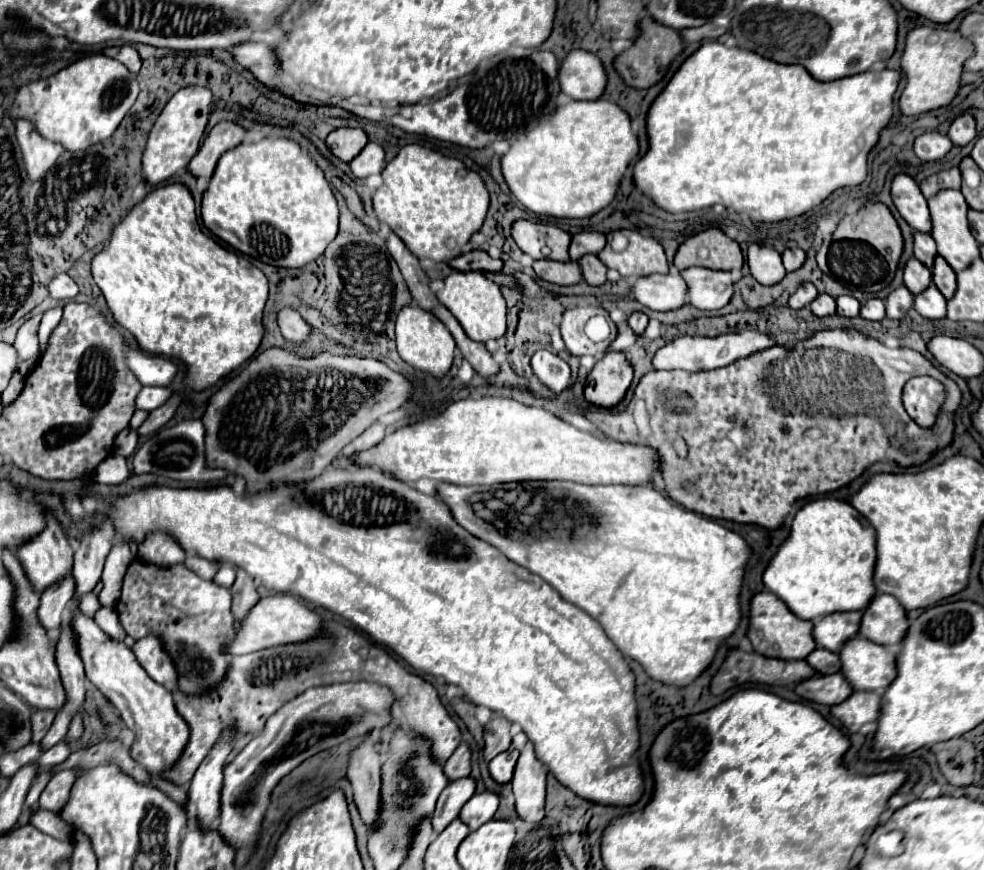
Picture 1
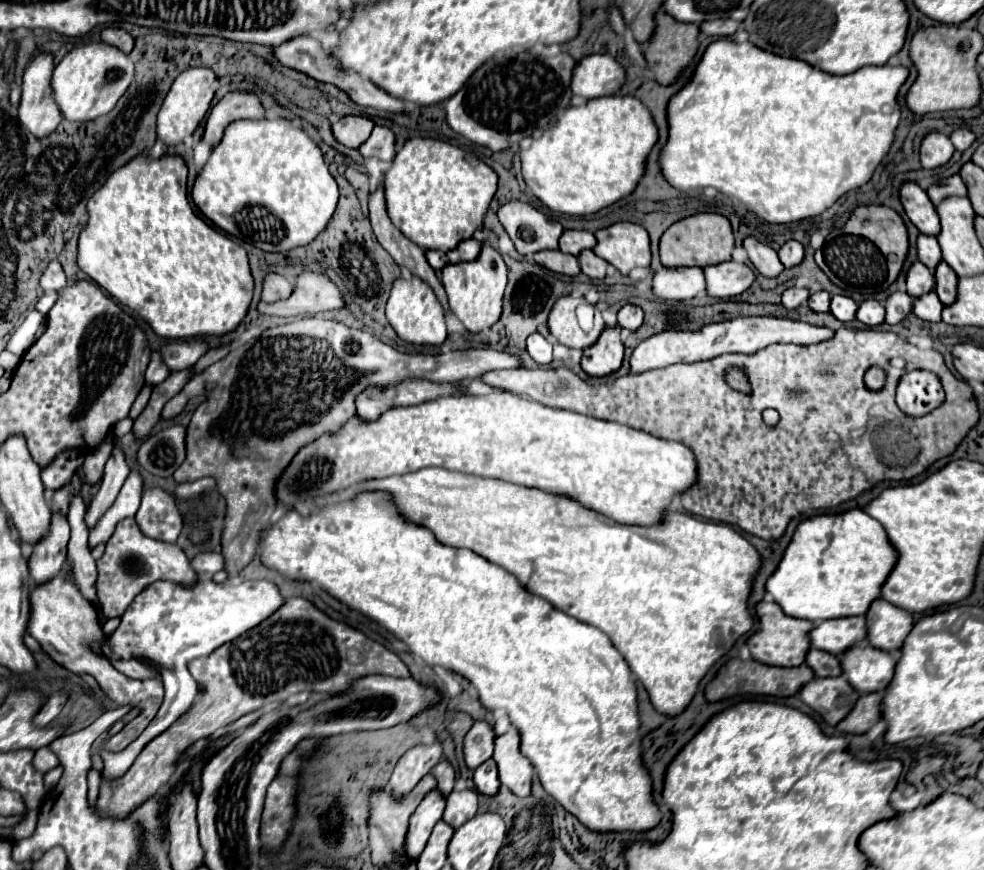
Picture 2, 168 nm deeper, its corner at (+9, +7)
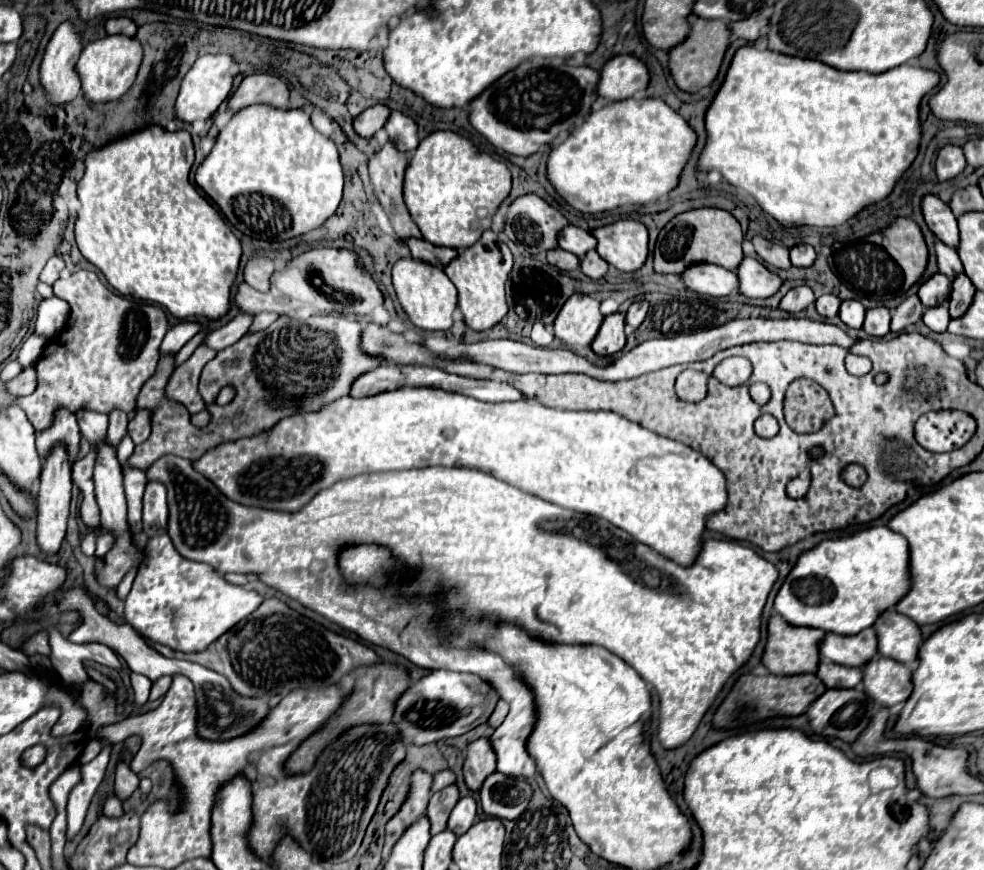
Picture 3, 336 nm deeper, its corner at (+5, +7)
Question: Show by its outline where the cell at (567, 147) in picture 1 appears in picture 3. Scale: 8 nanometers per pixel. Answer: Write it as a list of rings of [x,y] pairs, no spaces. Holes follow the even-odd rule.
[[[624,99],[594,111],[580,129],[550,151],[548,177],[556,191],[582,213],[610,211],[622,205],[646,205],[668,195],[676,185],[696,143],[694,129],[662,99]]]

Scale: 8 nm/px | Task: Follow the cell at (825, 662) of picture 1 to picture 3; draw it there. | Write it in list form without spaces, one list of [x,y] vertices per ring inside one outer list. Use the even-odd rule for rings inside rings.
[[[820,663],[816,675],[828,689],[854,689],[862,681],[860,669],[840,667],[836,663]]]

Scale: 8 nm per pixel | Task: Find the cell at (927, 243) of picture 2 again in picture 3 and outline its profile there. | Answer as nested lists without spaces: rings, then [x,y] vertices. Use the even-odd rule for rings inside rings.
[[[936,243],[936,257],[938,257],[938,269],[942,275],[946,275],[948,279],[954,279],[956,275],[964,273],[962,261],[958,257],[958,251],[944,245],[944,243]]]

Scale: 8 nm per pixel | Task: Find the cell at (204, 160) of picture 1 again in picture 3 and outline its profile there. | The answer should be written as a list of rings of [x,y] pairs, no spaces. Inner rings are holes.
[[[258,73],[258,75],[244,77],[244,81],[240,83],[240,87],[230,99],[230,107],[234,111],[240,111],[254,103],[268,103],[284,109],[288,107],[288,97],[290,97],[288,85],[282,79],[268,73]],[[284,95],[286,95],[286,101],[284,101]]]

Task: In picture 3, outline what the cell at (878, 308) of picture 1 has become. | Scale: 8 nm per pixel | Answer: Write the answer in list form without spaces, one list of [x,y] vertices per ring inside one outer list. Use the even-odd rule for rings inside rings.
[[[876,307],[866,311],[866,321],[862,327],[870,337],[884,337],[890,331],[890,311],[886,307]]]

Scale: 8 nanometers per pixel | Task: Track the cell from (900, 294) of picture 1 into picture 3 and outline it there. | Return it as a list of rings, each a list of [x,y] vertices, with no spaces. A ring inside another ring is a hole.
[[[912,295],[908,297],[904,303],[900,303],[894,313],[892,313],[892,331],[898,333],[902,331],[904,327],[912,325],[912,323],[918,323],[924,315],[926,307],[922,305],[922,301],[918,299],[918,295]]]

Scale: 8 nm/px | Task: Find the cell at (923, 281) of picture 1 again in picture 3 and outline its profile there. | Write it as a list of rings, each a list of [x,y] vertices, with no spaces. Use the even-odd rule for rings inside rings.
[[[932,275],[924,285],[920,285],[918,289],[918,297],[926,307],[936,307],[942,305],[948,297],[950,297],[950,287],[952,281],[946,275]]]

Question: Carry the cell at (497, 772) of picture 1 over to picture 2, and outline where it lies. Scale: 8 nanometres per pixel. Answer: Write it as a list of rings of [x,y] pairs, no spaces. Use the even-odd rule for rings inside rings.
[[[488,759],[474,769],[474,783],[476,789],[484,795],[494,795],[498,791],[500,781],[498,781],[498,767],[494,759]]]

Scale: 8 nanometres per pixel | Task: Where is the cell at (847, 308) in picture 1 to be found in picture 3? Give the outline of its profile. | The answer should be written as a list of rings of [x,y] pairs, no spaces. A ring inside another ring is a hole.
[[[842,301],[840,305],[840,313],[838,317],[852,329],[860,329],[862,323],[864,323],[864,313],[866,309],[862,307],[862,303],[856,303],[856,301]]]

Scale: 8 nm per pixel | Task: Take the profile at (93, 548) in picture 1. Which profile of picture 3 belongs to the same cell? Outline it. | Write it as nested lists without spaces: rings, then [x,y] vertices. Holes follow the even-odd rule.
[[[114,409],[108,413],[108,443],[112,447],[118,447],[122,435],[126,433],[126,427],[128,427],[128,417],[124,411]]]

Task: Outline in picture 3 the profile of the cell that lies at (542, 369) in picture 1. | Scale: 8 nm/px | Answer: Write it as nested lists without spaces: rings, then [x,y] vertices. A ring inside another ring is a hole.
[[[534,323],[534,329],[532,329],[530,339],[532,339],[536,345],[540,345],[540,347],[548,347],[548,345],[552,343],[552,339],[554,339],[554,333],[552,333],[546,325]]]

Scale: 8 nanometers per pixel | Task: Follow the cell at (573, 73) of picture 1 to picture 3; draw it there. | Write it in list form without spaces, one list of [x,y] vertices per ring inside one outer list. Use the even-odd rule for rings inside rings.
[[[616,55],[602,67],[598,95],[612,101],[622,101],[644,91],[650,83],[648,67],[632,55]]]

